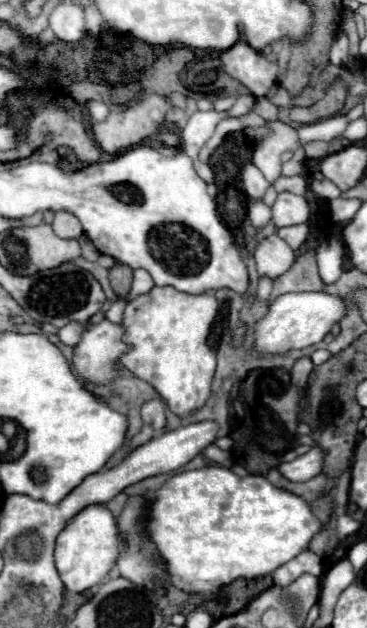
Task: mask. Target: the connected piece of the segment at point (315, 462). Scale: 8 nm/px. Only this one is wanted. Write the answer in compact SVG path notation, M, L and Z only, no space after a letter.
M312 446L306 454L298 456L296 460L282 462L278 466L278 470L290 482L308 482L310 478L314 478L322 472L322 456L324 456L322 450L318 446Z

